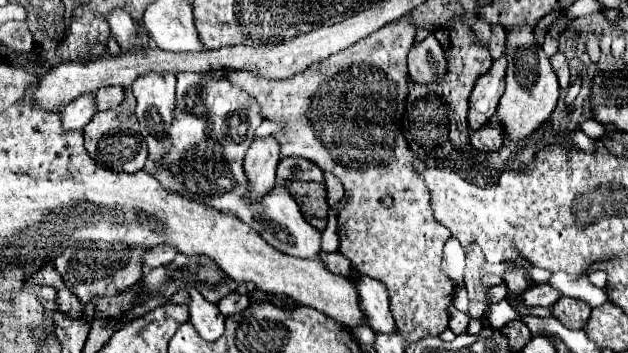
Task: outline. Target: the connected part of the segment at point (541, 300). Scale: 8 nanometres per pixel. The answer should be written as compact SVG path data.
M535 284L533 288L529 288L529 292L525 292L525 296L521 296L521 302L551 308L559 298L561 298L561 292L555 290L551 284Z

